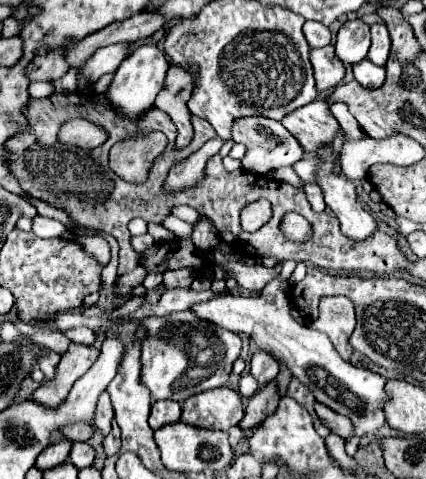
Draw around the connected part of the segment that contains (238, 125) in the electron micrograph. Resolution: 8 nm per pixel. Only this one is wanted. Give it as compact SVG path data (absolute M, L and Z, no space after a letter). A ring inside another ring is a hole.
M244 117L236 119L232 127L232 139L236 143L246 145L246 155L242 159L242 167L246 171L258 171L258 173L268 173L278 167L294 165L296 161L302 159L304 151L300 149L300 143L288 133L288 129L282 127L282 123L266 119L266 117Z

